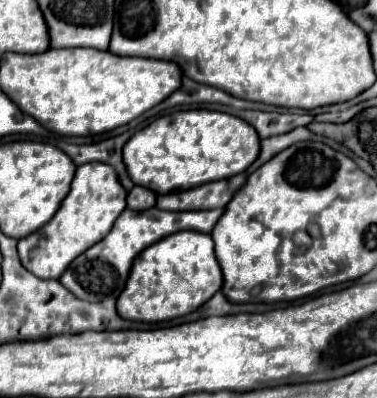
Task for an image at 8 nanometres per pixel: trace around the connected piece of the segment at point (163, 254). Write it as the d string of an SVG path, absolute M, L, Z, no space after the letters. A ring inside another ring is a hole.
M184 230L148 246L134 260L130 278L124 292L118 296L116 308L126 320L164 322L194 312L208 302L220 286L222 274L214 256L212 236Z

